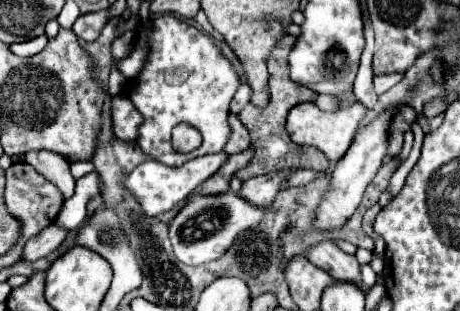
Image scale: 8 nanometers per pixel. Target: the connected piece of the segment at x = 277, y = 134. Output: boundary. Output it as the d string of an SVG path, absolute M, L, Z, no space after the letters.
M287 35L283 37L271 51L269 59L267 59L267 69L269 69L269 105L265 109L257 109L255 105L247 105L241 109L241 113L237 113L237 117L241 119L241 123L245 125L245 129L249 129L251 135L251 145L255 147L255 155L249 161L249 165L245 165L243 169L239 169L235 173L235 177L239 179L249 179L249 177L257 177L257 175L267 175L267 173L275 173L275 171L285 171L285 169L313 169L313 171L325 171L329 167L329 161L325 159L323 153L319 153L313 147L299 147L295 145L287 131L285 131L285 117L287 111L303 101L311 101L317 93L313 93L311 89L305 89L301 85L293 85L293 81L289 79L289 69L287 69L287 55L291 51L291 47L295 37Z

